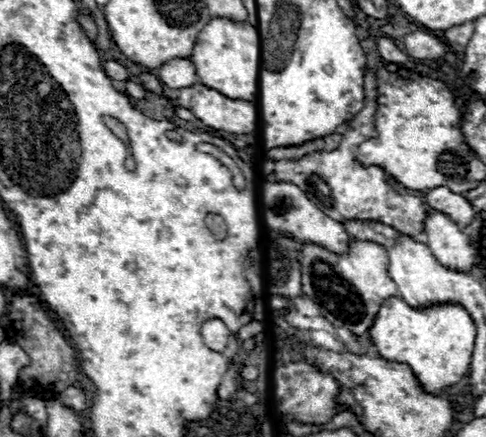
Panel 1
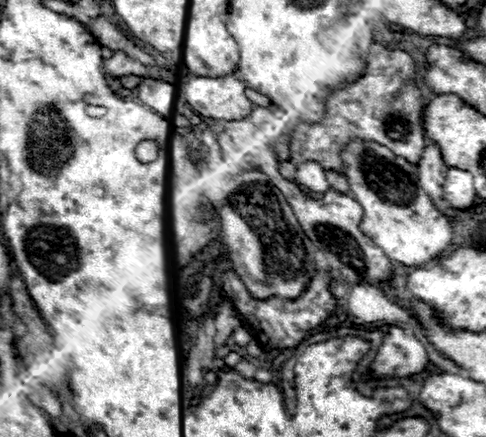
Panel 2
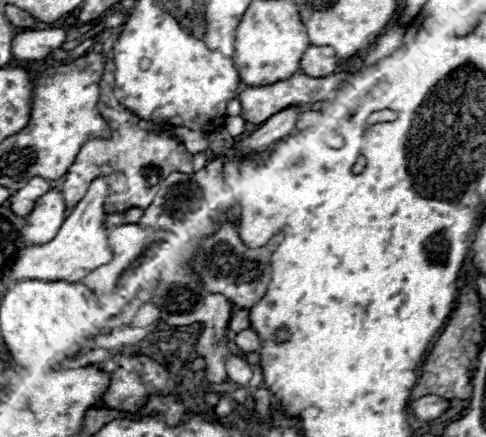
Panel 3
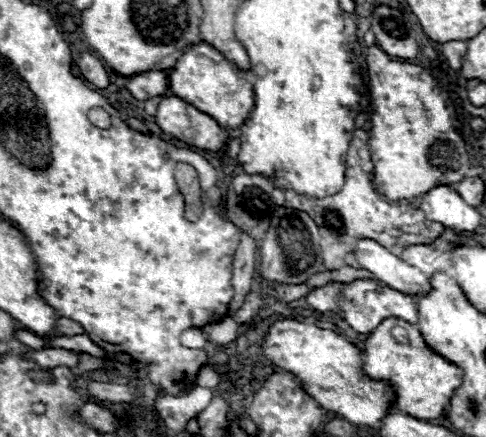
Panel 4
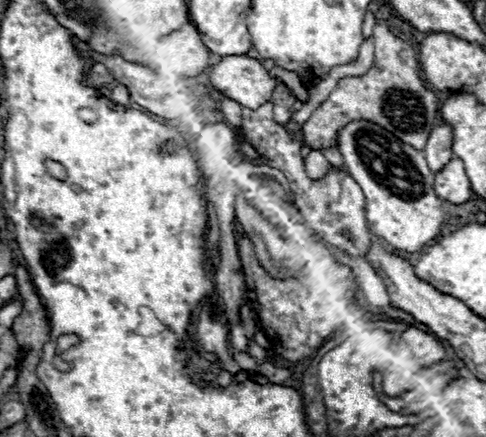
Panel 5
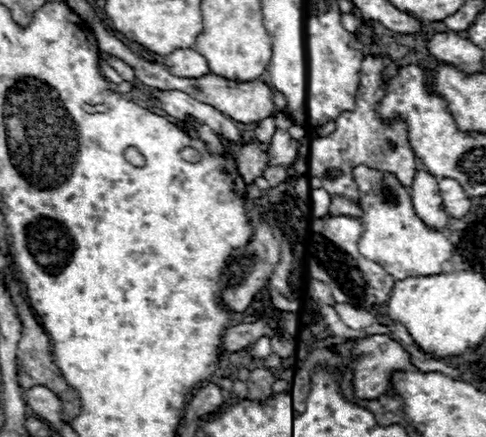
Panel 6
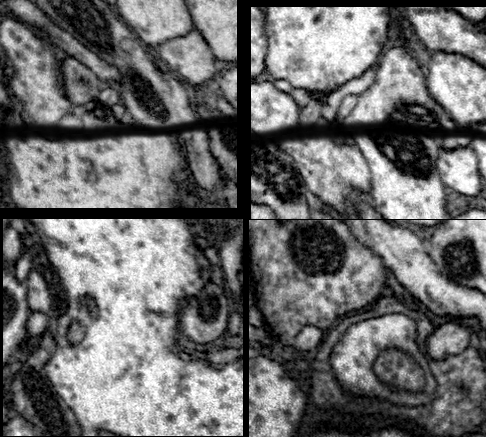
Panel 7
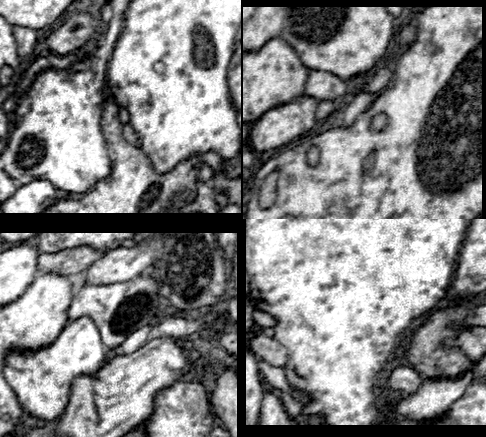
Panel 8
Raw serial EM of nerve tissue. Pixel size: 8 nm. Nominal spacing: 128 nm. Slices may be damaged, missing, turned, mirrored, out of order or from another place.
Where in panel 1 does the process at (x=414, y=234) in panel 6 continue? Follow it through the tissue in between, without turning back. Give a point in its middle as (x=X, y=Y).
(x=424, y=283)

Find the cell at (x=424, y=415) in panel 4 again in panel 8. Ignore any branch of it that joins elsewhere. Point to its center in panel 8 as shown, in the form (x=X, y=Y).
(x=41, y=381)

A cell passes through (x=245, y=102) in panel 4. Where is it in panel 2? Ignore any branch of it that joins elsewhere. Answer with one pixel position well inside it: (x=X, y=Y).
(x=201, y=7)

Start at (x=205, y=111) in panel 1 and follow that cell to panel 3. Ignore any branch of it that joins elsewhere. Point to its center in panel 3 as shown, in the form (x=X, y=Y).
(x=258, y=104)

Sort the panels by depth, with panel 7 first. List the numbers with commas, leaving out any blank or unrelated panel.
7, 5, 2, 6, 3, 1, 8, 4

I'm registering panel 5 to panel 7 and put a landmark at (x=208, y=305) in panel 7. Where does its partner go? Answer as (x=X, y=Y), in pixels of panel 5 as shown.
(x=210, y=322)

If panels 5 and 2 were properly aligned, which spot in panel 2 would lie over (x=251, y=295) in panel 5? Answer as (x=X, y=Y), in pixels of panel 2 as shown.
(x=228, y=286)

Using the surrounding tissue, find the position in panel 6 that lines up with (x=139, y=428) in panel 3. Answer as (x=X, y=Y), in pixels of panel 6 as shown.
(x=333, y=423)

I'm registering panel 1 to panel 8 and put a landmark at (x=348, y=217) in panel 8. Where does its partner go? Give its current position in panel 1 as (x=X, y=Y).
(x=147, y=210)

